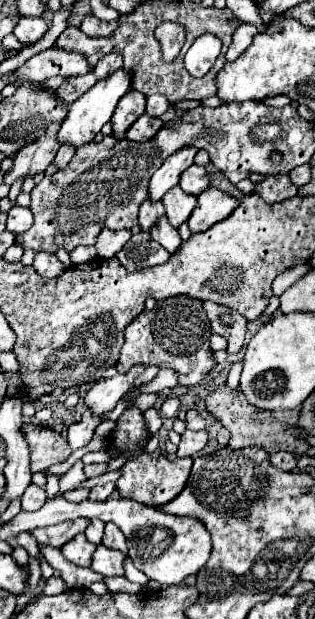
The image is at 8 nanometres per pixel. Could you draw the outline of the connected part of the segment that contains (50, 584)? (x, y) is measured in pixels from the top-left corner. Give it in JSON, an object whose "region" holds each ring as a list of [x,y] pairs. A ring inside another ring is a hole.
{"region":[[[54,576],[50,577],[43,589],[43,591],[36,597],[34,597],[30,602],[40,598],[44,595],[57,595],[64,592],[67,589],[67,585],[61,578],[56,578]]]}

